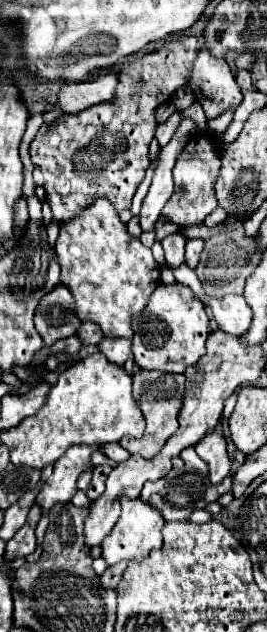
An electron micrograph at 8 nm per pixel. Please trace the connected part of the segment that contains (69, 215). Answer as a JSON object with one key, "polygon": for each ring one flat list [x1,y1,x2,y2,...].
{"polygon":[[174,35,170,41,166,41,158,51,148,53,144,57,134,57,126,61,118,73,118,87,114,101,94,105,82,113,66,115,52,125,42,125,38,135,34,137,30,145,32,163,40,167,44,175,44,189,46,189,46,203,52,209,54,221,66,223,78,217,86,207,90,207,96,199,106,197,116,211,130,209,132,197,144,177,144,171,148,169,150,157,148,157,148,145,156,131,154,111,160,103,168,101,172,93,188,83,188,77,192,73,194,59,198,57,200,45,194,35]]}

